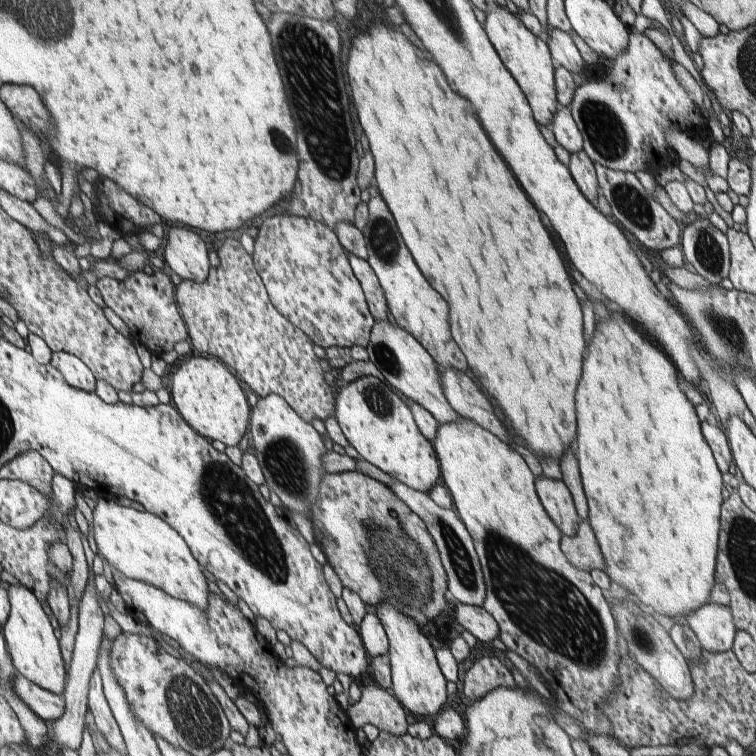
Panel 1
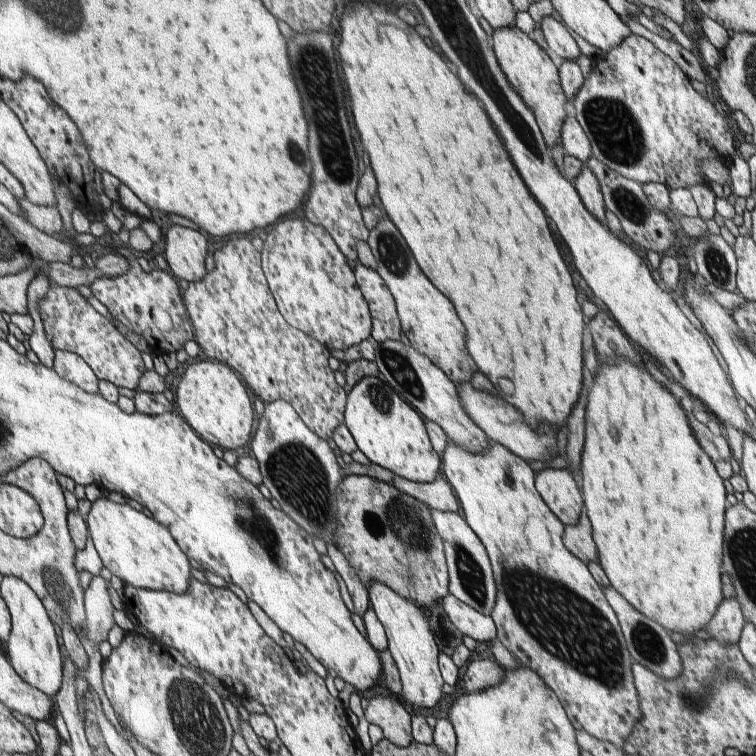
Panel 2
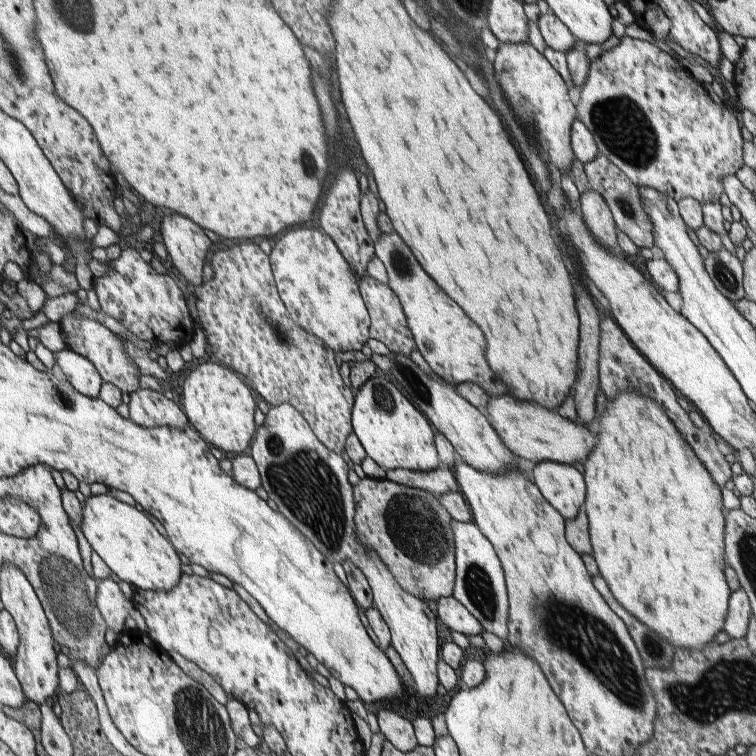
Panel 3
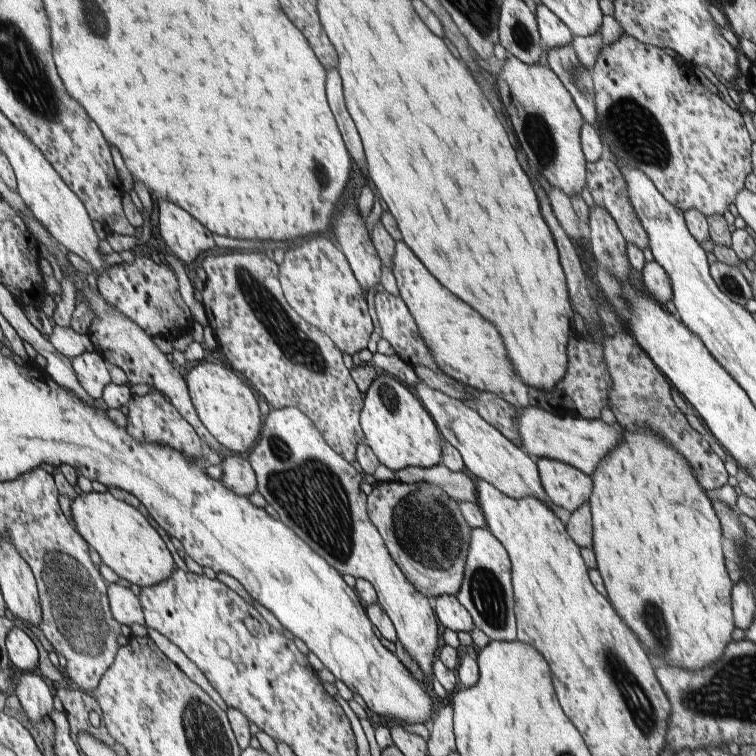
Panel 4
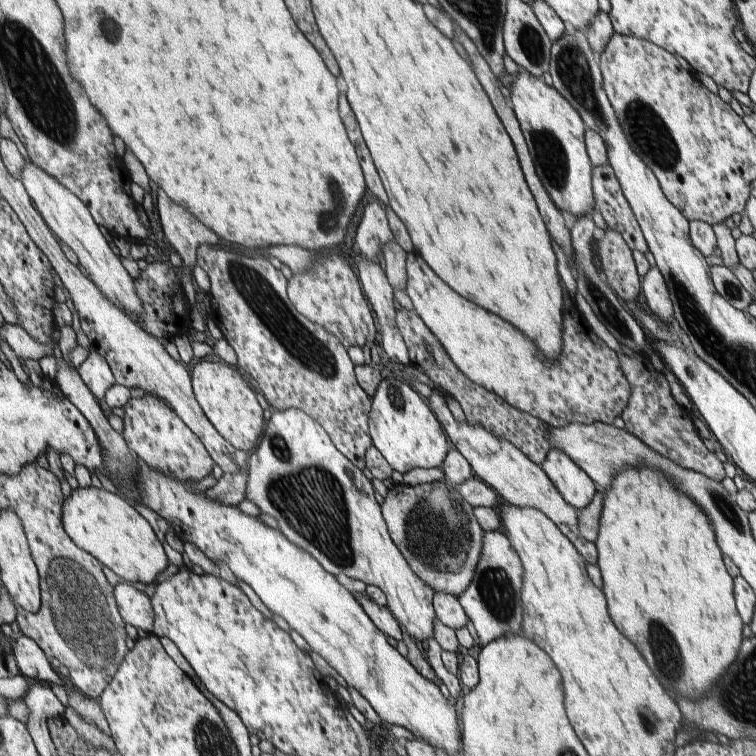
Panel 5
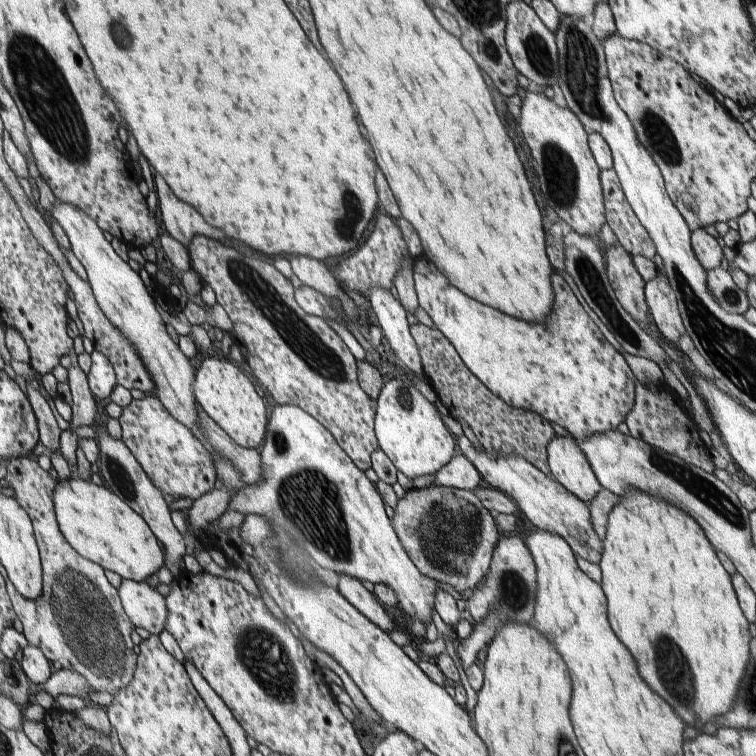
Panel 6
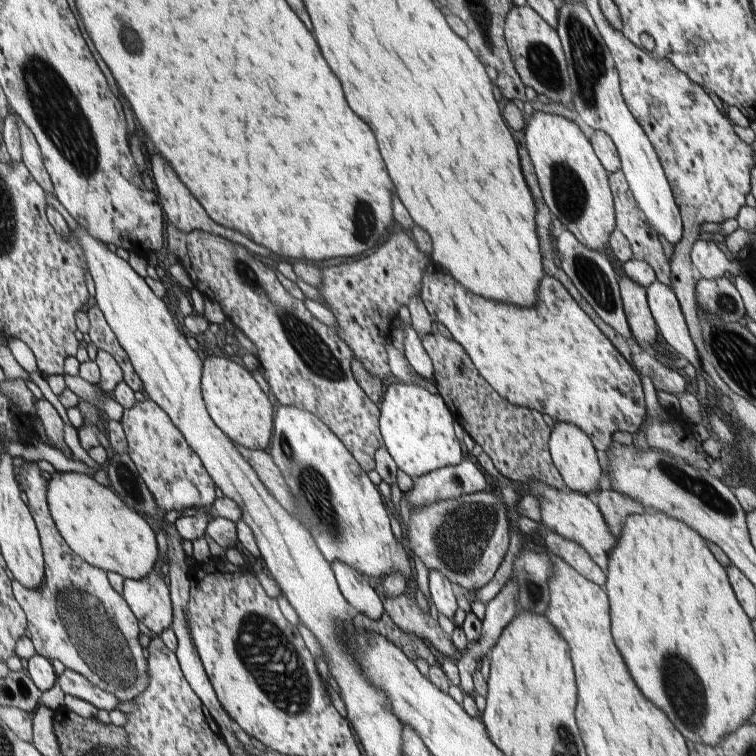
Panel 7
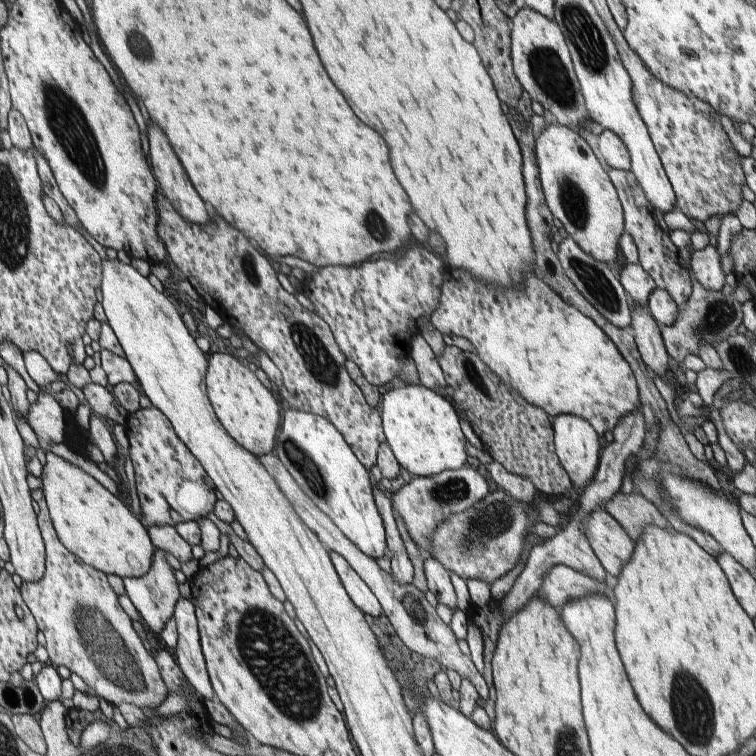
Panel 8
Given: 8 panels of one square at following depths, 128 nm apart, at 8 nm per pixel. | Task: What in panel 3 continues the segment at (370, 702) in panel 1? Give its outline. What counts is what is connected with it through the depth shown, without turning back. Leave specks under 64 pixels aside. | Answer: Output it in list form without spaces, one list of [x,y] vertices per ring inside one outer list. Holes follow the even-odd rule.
[[[386,709],[380,711],[378,722],[385,738],[402,752],[412,752],[419,745],[413,723],[396,712]]]

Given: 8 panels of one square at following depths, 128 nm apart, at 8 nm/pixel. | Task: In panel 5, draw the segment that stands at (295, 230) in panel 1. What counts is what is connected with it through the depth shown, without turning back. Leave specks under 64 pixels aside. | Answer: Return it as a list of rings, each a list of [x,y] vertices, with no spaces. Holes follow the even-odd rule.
[[[333,252],[328,258],[325,254],[318,256],[315,266],[307,273],[294,274],[288,286],[289,299],[294,308],[308,320],[334,333],[346,348],[358,346],[362,348],[366,342],[374,340],[376,324],[372,318],[372,310],[362,296],[362,288],[356,272],[343,256]]]

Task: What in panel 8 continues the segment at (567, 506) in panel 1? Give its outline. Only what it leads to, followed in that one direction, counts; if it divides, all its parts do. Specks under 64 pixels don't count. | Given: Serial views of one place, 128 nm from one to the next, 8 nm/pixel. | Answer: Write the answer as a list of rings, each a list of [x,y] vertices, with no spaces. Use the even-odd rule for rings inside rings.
[[[570,414],[559,415],[552,419],[552,424],[553,432],[556,434],[554,444],[556,445],[560,464],[566,470],[566,474],[568,474],[573,486],[580,492],[587,484],[592,482],[592,478],[596,474],[600,461],[600,438],[594,432],[594,428],[586,420],[578,418],[578,416]]]

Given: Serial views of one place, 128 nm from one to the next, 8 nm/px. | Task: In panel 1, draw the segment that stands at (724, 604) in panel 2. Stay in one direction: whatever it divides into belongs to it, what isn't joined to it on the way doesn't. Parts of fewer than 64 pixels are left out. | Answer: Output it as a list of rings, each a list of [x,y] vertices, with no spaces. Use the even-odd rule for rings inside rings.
[[[710,602],[691,612],[686,620],[703,649],[721,653],[733,648],[737,628],[729,606]]]

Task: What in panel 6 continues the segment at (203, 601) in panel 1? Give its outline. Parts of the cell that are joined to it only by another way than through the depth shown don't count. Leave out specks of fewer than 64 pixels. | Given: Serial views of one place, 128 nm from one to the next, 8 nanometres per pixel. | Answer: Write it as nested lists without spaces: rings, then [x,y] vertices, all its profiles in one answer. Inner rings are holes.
[[[73,478],[58,480],[54,492],[57,523],[65,539],[83,557],[114,571],[123,579],[145,581],[150,574],[162,568],[165,552],[162,552],[153,529],[128,502],[122,502],[117,493],[112,494],[104,485],[96,486],[92,479]]]

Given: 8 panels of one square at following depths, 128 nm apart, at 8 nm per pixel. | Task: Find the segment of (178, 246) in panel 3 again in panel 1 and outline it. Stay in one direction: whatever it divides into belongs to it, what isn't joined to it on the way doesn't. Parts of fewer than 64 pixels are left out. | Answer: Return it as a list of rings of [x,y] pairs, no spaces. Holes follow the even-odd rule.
[[[173,225],[164,251],[170,270],[182,279],[203,283],[208,278],[208,252],[202,238],[185,226]]]

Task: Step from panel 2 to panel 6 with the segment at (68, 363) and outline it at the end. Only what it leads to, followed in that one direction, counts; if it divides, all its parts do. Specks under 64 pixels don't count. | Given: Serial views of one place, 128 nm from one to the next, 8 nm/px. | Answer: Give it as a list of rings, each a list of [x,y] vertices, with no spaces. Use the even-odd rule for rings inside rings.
[[[100,351],[91,354],[91,371],[86,375],[92,394],[100,400],[113,394],[117,384],[117,373],[112,361]]]

